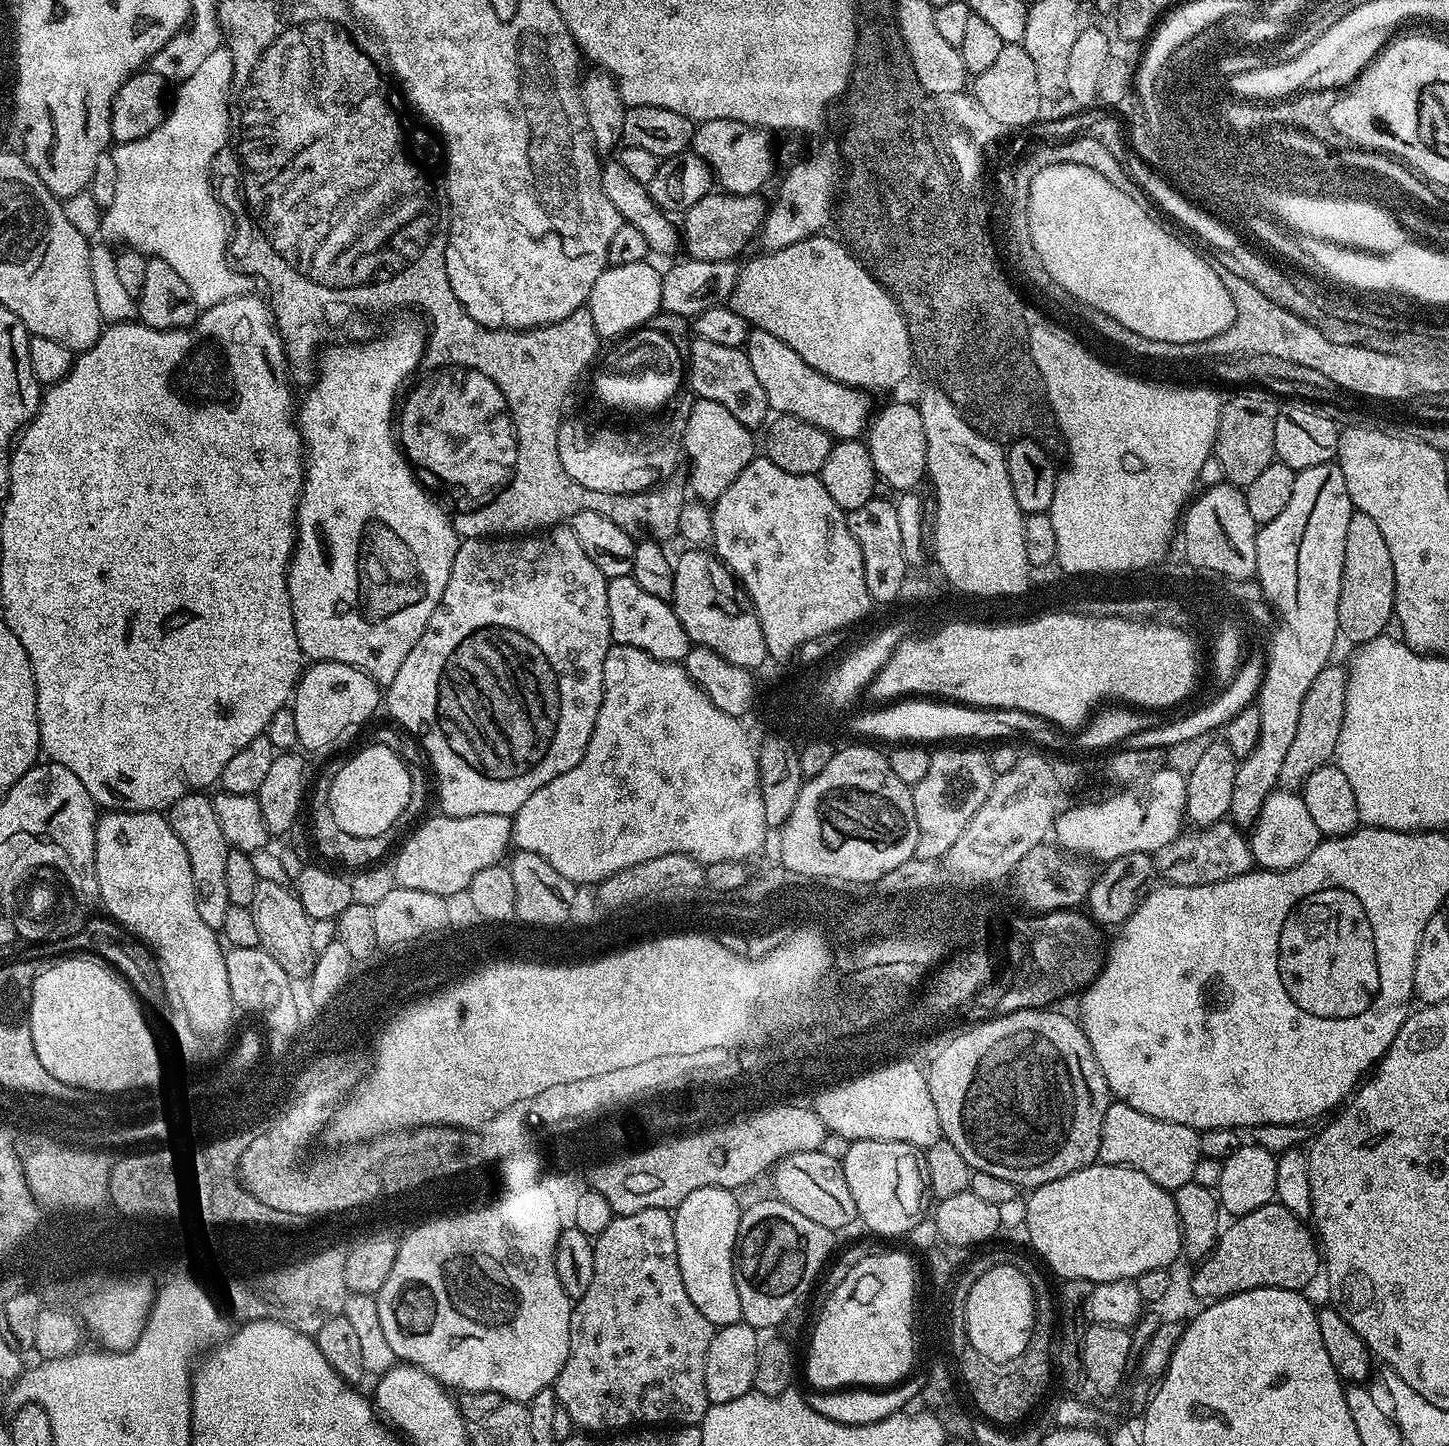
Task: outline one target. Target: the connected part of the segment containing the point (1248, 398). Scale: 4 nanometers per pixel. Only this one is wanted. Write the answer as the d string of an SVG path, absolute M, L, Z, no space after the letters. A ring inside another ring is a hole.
M1268 390L1240 392L1223 401L1220 421L1216 431L1214 454L1222 462L1222 470L1227 483L1246 486L1266 470L1276 460L1274 450L1274 422L1278 418L1281 405L1277 397Z

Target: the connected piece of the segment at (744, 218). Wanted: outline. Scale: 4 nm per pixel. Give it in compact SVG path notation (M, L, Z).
M713 190L703 196L694 206L683 213L682 248L693 260L718 262L719 260L736 260L739 252L748 243L757 239L761 224L764 223L765 201L755 196L729 196L723 190Z

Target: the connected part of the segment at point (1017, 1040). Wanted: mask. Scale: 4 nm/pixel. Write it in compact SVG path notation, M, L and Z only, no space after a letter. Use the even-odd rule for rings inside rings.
M1023 1008L1005 1016L997 1015L979 1023L973 1023L966 1028L960 1040L956 1040L952 1047L930 1064L928 1074L930 1098L934 1098L934 1110L938 1110L938 1122L943 1139L954 1142L958 1154L966 1158L966 1162L973 1170L995 1174L997 1178L1006 1178L1006 1182L1024 1190L1037 1188L1046 1182L1054 1182L1058 1178L1066 1178L1066 1174L1074 1174L1074 1170L1082 1170L1086 1166L1097 1163L1100 1154L1102 1118L1106 1118L1106 1110L1110 1103L1108 1083L1098 1066L1098 1058L1094 1058L1094 1050L1086 1038L1083 1027L1077 1021L1075 1024L1070 1017L1052 1011L1056 1010Z

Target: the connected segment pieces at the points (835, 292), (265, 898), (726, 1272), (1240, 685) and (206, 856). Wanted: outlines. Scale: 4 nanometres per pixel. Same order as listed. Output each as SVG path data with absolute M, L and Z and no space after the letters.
M817 234L773 252L761 251L740 268L730 306L755 331L774 334L826 378L869 394L888 392L911 374L912 364L914 368L908 323L891 291L836 240Z
M260 881L258 894L254 894L251 906L254 922L258 922L260 947L274 958L278 958L278 966L286 970L293 978L308 978L318 959L318 954L311 948L311 930L313 921L309 920L306 910L302 910L302 902L288 884Z
M699 1188L694 1194L686 1194L686 1198L674 1209L674 1234L678 1242L678 1266L682 1270L682 1282L686 1282L686 1294L690 1294L690 1302L698 1306L699 1312L706 1317L716 1328L725 1328L731 1324L739 1324L742 1320L742 1302L738 1302L738 1286L734 1282L732 1273L732 1261L736 1255L736 1235L738 1234L738 1222L742 1211L742 1204L736 1201L737 1193L727 1188Z
M1250 651L1245 655L1244 661L1239 665L1233 681L1223 687L1220 693L1212 702L1206 706L1168 724L1161 723L1152 729L1138 732L1124 741L1125 749L1142 750L1163 748L1170 750L1172 746L1178 746L1184 742L1194 740L1214 729L1221 729L1228 720L1238 714L1238 711L1249 707L1260 691L1261 682L1264 680L1264 670L1267 664L1267 657L1263 651Z
M204 792L186 794L167 809L166 815L168 825L174 834L178 834L178 842L186 846L186 858L190 858L190 874L196 887L198 914L202 914L202 922L206 922L206 926L223 929L229 906L226 894L226 858L230 845L222 834L222 826L218 826L218 814L214 814L212 796Z

